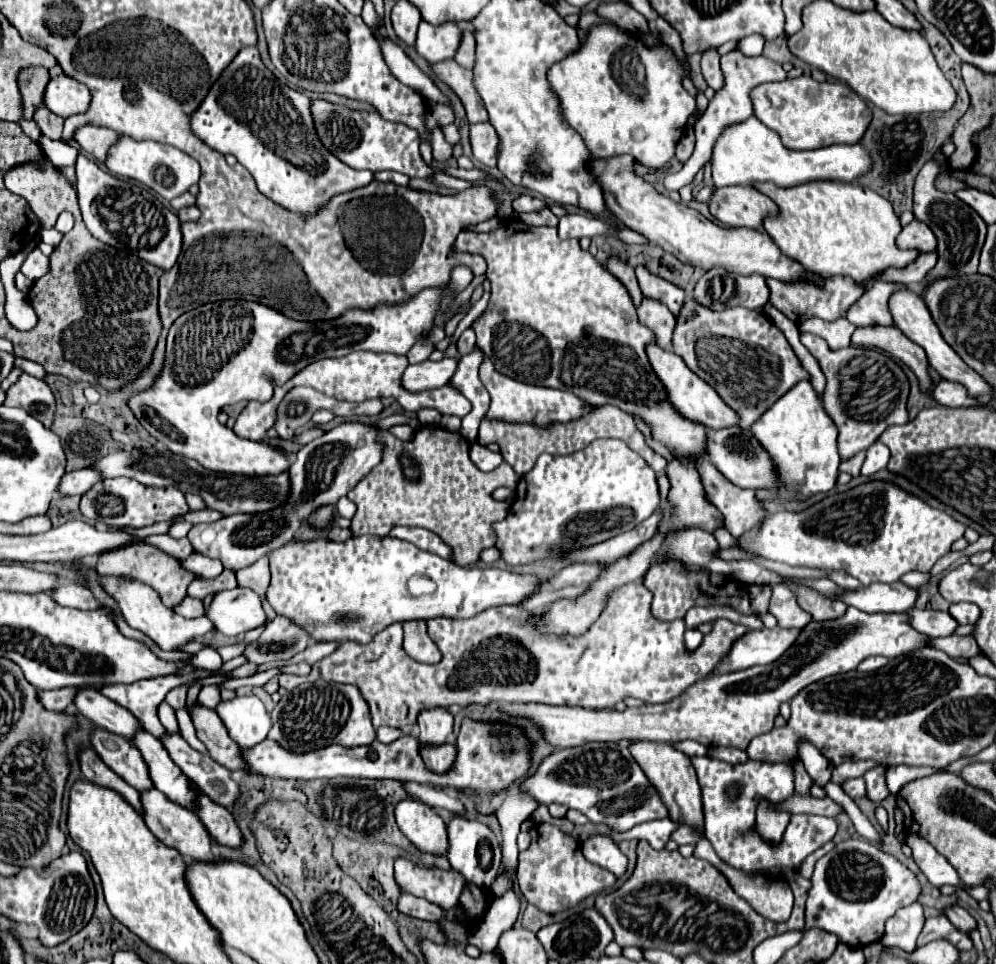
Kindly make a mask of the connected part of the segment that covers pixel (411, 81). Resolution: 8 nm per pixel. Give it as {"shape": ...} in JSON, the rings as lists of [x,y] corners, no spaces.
{"shape":[[[385,40],[385,44],[379,42],[379,48],[383,52],[383,60],[389,66],[391,74],[403,82],[405,86],[413,88],[415,92],[419,92],[423,98],[427,100],[435,100],[441,104],[447,104],[447,98],[439,92],[439,88],[407,58],[407,54],[393,42]]]}

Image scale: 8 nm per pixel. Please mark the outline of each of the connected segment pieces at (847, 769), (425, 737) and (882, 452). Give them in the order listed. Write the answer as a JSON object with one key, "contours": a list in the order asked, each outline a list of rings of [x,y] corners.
{"contours":[[[[859,760],[859,762],[843,762],[841,766],[837,766],[835,770],[833,770],[833,776],[831,776],[831,782],[835,782],[835,784],[843,784],[845,780],[851,780],[851,778],[857,778],[857,776],[863,776],[863,772],[867,770],[867,768],[873,768],[873,766],[877,766],[875,762],[871,762],[871,760]]],[[[445,708],[423,710],[417,718],[421,728],[419,742],[423,744],[445,744],[447,736],[453,732],[453,714]]],[[[879,440],[873,442],[867,450],[867,456],[865,456],[865,462],[863,462],[863,468],[861,468],[861,474],[863,476],[873,476],[877,470],[885,468],[889,462],[889,448],[885,448],[885,444],[881,444]]]]}

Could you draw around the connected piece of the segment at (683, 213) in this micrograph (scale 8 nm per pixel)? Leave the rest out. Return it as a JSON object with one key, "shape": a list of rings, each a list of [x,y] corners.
{"shape":[[[617,156],[611,160],[593,160],[591,164],[605,196],[607,208],[631,230],[643,234],[649,242],[661,246],[663,250],[671,252],[685,264],[699,266],[703,270],[711,270],[715,266],[725,268],[727,272],[735,274],[761,274],[765,278],[775,278],[781,282],[795,282],[799,278],[813,280],[801,264],[785,256],[777,244],[771,240],[767,232],[751,230],[751,228],[721,228],[715,222],[707,220],[697,210],[677,204],[671,198],[659,194],[653,186],[649,186],[643,178],[633,174],[633,158],[631,156]]]}

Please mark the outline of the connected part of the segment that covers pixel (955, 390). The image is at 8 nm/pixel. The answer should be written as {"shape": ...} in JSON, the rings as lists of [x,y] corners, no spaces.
{"shape":[[[939,380],[939,384],[933,390],[933,398],[947,406],[947,408],[961,408],[961,406],[977,406],[973,398],[967,396],[967,388],[963,384],[951,382],[951,380]]]}

